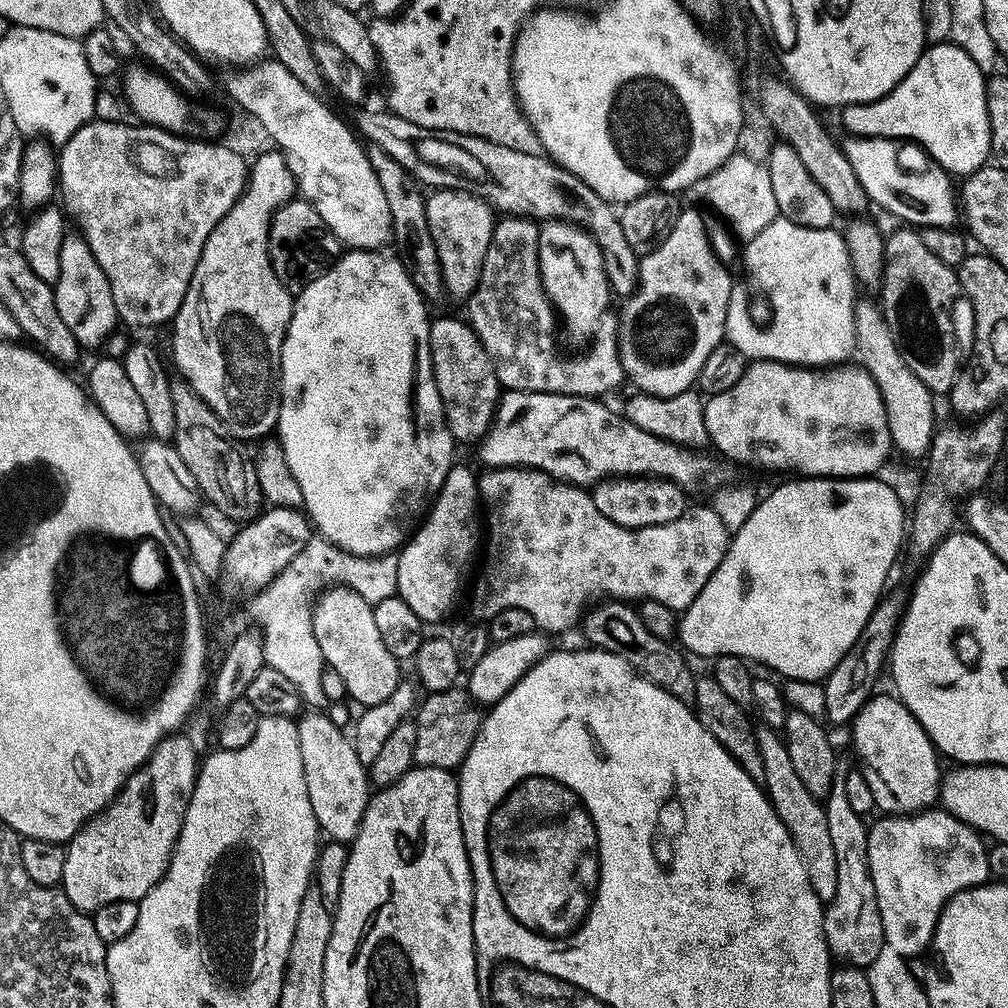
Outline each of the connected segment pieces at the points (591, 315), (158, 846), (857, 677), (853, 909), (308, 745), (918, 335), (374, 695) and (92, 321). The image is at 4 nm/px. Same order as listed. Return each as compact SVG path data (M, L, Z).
M576 222L541 223L538 262L544 293L562 321L563 331L565 328L576 340L584 340L592 335L595 337L596 327L608 308L610 297L602 250L595 236Z
M195 720L186 731L166 737L107 808L97 812L67 841L62 890L78 911L91 914L106 902L119 900L139 902L164 876L202 763L201 753L196 753L196 740L203 738L208 724Z
M887 602L877 604L876 609L872 611L872 617L868 619L868 625L856 640L856 645L842 657L838 666L834 666L832 673L824 677L822 681L824 690L822 716L829 725L844 723L847 725L855 720L860 707L873 695L874 689L872 687L875 686L880 671L883 668L885 671L886 661L892 650L892 641L896 638L901 619L901 605L887 604Z
M844 758L837 759L836 761L836 777L832 783L832 789L829 790L826 799L823 801L824 813L826 814L826 826L830 830L830 839L834 846L834 855L838 858L838 891L835 892L834 898L825 907L824 910L824 937L828 943L828 951L837 961L843 962L845 965L854 968L868 969L874 962L874 958L878 958L878 953L885 948L884 943L884 931L882 930L882 914L878 914L878 898L874 894L874 878L870 878L870 866L868 865L868 830L869 825L866 822L865 817L850 808L849 799L846 798L846 782L847 774L850 771L850 764L844 761Z
M305 711L299 717L296 729L298 730L298 746L302 746L302 774L306 774L306 794L310 794L310 806L314 810L316 824L325 837L328 836L338 843L347 845L358 834L364 811L370 799L370 772L358 758L354 750L349 733L343 728L334 726L330 722L327 711Z
M900 226L897 232L888 232L884 242L884 277L880 280L878 303L884 313L884 320L892 331L894 342L902 354L902 362L914 370L918 382L922 382L933 394L951 393L956 377L962 367L962 356L956 353L956 336L952 333L952 320L944 316L948 312L947 300L958 296L958 276L946 262L934 258L922 243L915 227Z
M339 587L326 589L311 605L314 638L318 638L324 663L341 676L342 682L346 682L348 696L356 699L360 706L386 702L402 683L401 661L386 650L386 642L382 642L382 634L378 634L378 626L374 623L372 605L354 588Z
M79 234L65 235L59 253L59 265L61 270L54 285L58 314L62 314L62 322L70 326L74 338L80 341L81 349L88 350L96 347L99 349L118 328L110 282L102 266L98 266L90 246Z

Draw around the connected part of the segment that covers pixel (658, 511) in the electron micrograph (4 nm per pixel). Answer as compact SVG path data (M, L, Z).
M621 476L601 480L591 489L594 505L610 521L618 526L638 529L658 527L674 522L689 507L685 489L673 480L649 478L647 476Z

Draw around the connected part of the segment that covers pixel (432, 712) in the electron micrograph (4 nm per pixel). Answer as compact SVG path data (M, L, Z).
M459 687L448 692L428 692L414 712L414 758L421 768L459 769L470 746L476 741L482 723L481 713L467 691Z

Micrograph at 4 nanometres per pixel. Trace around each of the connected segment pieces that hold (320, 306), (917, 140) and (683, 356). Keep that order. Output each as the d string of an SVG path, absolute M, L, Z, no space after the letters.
M388 250L345 251L345 256L337 264L332 264L321 276L305 283L301 292L295 293L292 302L292 317L282 342L280 351L280 423L278 425L278 443L284 451L285 466L293 481L312 494L318 490L324 492L320 500L324 509L314 518L319 535L332 544L337 544L343 552L355 556L383 556L399 549L407 541L410 530L427 516L432 501L440 493L442 482L452 468L452 446L454 439L445 424L442 398L435 384L435 370L432 355L428 349L429 305L424 296L411 281L411 275L404 268L399 255L391 256Z
M951 42L934 44L925 47L924 53L918 58L918 62L914 62L910 74L906 74L906 78L902 78L902 82L898 82L898 86L894 86L894 90L890 90L890 94L886 94L869 104L850 104L847 108L843 109L844 124L848 127L847 131L853 136L884 136L886 139L909 141L913 144L919 144L945 171L956 176L958 174L957 177L963 178L970 175L971 172L977 172L979 168L985 167L990 160L992 147L990 146L990 122L986 114L985 83L986 74L982 70L978 70L974 58L970 58L970 54L966 54L966 50L962 50L957 44Z
M685 207L683 211L677 215L676 220L672 224L672 229L664 235L663 240L661 240L652 251L643 253L643 255L640 256L640 281L636 283L635 292L623 301L624 306L620 312L618 330L616 330L617 337L619 338L620 361L623 364L625 377L630 382L632 380L633 384L637 387L635 389L645 395L673 397L674 394L689 391L697 383L702 365L710 356L711 351L716 349L725 339L725 322L734 279L732 279L731 274L728 273L728 270L730 270L729 265L720 261L712 249L709 225L704 225L703 218L696 212L698 211L695 207Z

